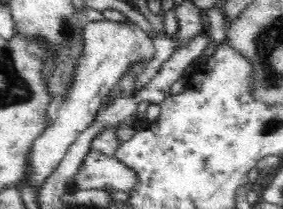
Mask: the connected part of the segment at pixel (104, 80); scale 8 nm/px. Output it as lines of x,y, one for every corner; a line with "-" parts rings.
107,19
89,21
83,29
83,35
84,49
78,60
75,80
69,88
69,94
64,98
65,104
61,104
61,108
57,109
53,124
33,140
28,184
33,186
35,192
39,191
41,184
45,184
47,176
55,172
55,168
63,160
69,146
79,138
79,134
89,128
104,102
104,97
109,95
111,88
119,82
129,66
139,60
153,60
155,56
151,37
129,19
125,22

